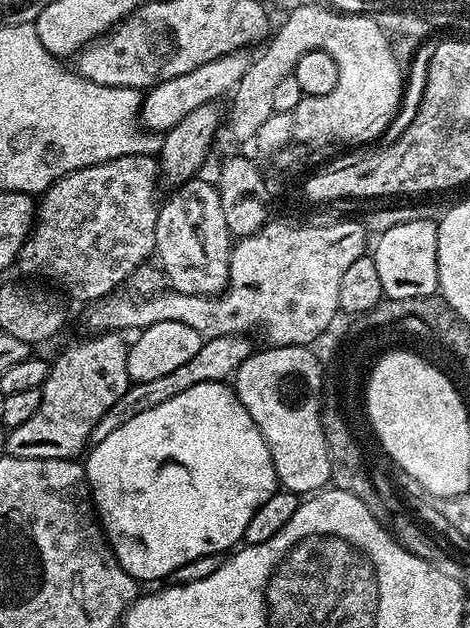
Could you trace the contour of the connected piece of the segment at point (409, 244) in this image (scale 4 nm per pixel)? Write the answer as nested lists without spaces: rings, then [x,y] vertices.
[[[436,221],[401,222],[392,229],[378,233],[376,240],[379,241],[376,244],[374,241],[373,255],[386,299],[421,299],[439,292]]]

